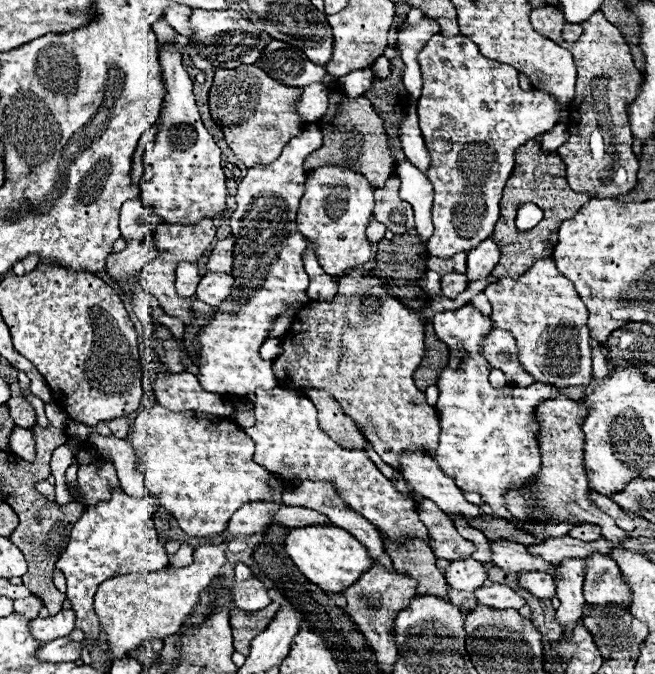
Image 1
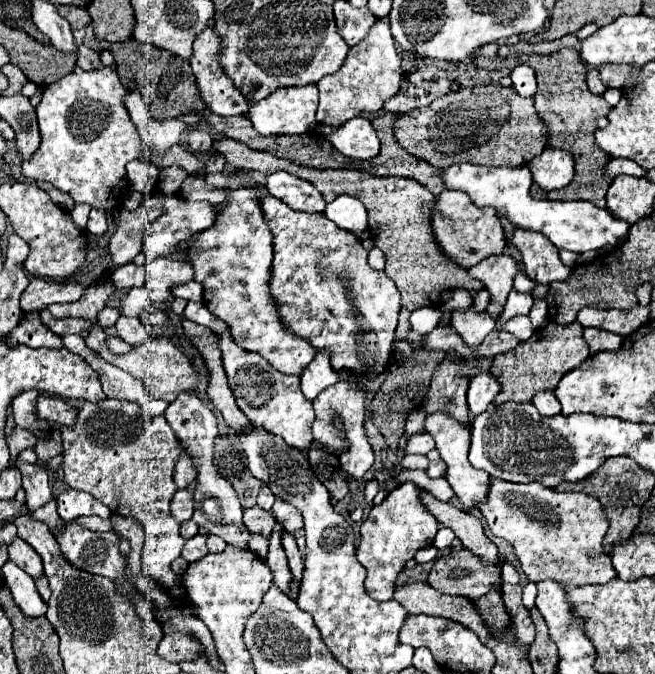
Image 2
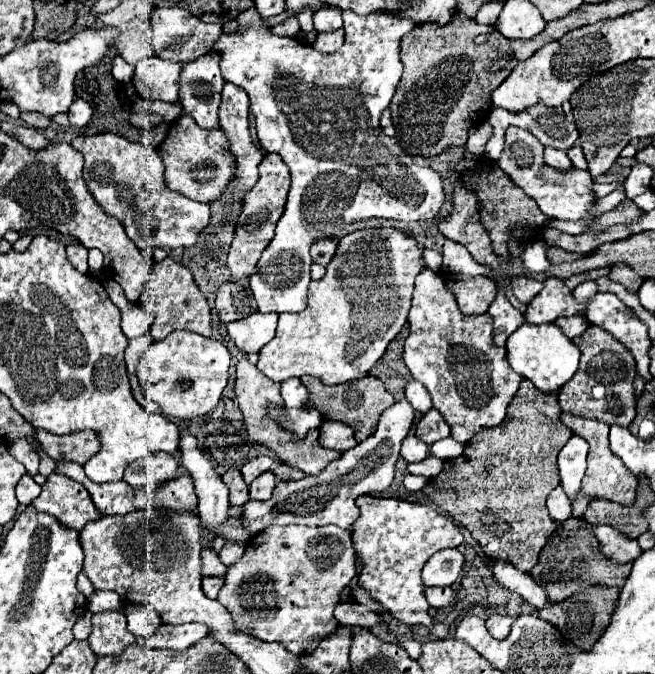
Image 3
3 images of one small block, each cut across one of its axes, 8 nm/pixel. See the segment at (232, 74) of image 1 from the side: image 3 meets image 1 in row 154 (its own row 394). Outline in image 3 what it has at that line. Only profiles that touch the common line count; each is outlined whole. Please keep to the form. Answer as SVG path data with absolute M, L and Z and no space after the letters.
M242 358L236 366L236 400L240 404L240 410L244 414L244 424L248 428L248 436L256 440L258 444L266 446L272 450L282 462L302 470L304 474L318 474L326 468L328 462L340 458L340 452L336 450L326 450L318 444L318 430L310 430L306 438L298 438L286 430L282 430L270 416L268 416L268 406L276 404L280 406L280 384L272 382L256 366L252 366L246 358Z

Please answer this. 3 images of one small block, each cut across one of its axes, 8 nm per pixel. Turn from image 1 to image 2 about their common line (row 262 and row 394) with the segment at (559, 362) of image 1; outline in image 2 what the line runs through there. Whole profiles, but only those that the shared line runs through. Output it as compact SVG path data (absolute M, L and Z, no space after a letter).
M538 392L538 394L534 394L534 398L532 398L532 404L538 408L538 412L542 414L542 416L556 416L556 414L560 414L560 402L558 402L558 398L554 396L554 392Z

